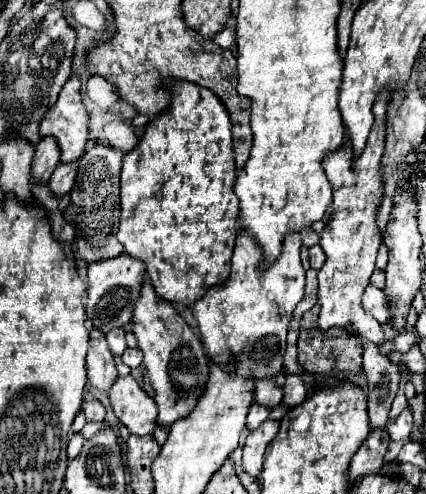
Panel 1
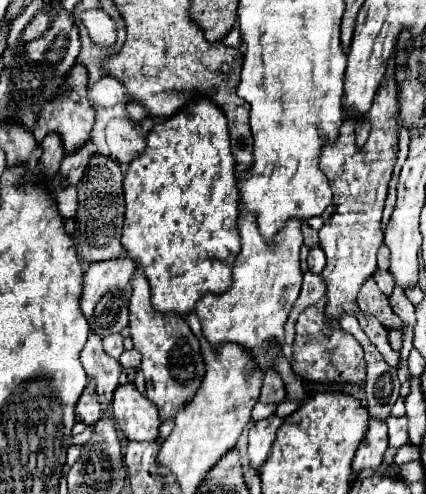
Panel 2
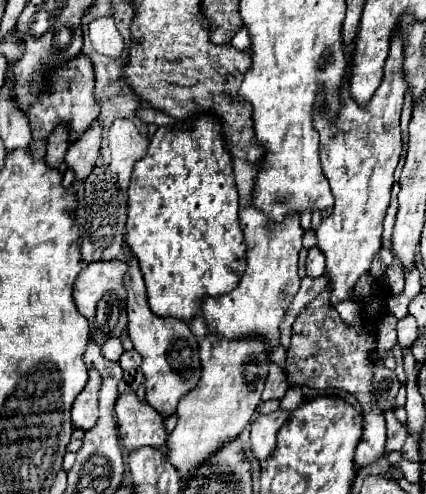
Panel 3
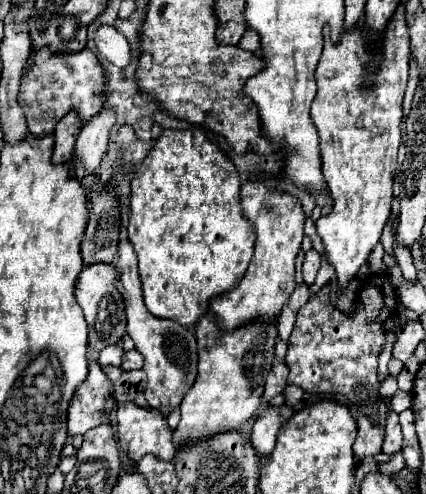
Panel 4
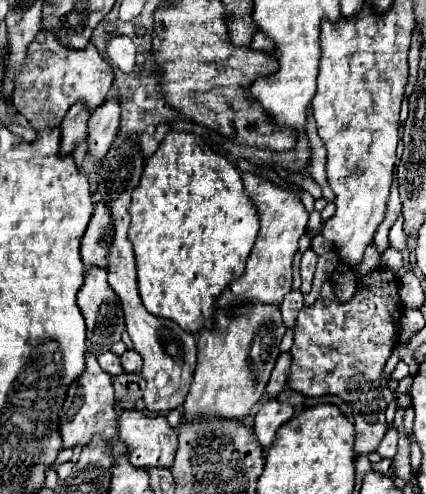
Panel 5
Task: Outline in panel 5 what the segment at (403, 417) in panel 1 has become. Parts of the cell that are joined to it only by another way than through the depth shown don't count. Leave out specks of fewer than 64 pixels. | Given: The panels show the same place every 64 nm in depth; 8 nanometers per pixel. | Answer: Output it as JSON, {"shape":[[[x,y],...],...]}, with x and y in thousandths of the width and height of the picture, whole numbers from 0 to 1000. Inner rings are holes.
{"shape":[[[915,858],[906,870],[906,883],[901,883],[901,891],[883,915],[897,927],[925,927],[930,911],[934,911],[934,866],[930,866],[930,858]]]}

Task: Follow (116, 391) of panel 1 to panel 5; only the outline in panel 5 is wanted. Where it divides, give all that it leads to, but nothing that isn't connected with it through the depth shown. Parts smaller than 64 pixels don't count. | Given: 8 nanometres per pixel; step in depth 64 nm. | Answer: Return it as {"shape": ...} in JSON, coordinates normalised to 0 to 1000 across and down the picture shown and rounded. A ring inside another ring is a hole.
{"shape":[[[291,830],[277,846],[277,883],[282,895],[296,903],[305,939],[333,947],[333,943],[404,943],[413,903],[418,903],[418,879],[408,866],[399,866],[390,842],[343,842],[329,830]]]}

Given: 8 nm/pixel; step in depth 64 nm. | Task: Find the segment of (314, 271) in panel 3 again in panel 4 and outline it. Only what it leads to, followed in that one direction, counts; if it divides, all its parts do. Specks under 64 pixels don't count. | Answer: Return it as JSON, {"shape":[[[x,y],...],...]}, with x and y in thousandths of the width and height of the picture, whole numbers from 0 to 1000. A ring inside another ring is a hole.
{"shape":[[[737,502],[718,510],[718,526],[714,526],[714,538],[709,538],[709,555],[714,555],[718,575],[737,575],[737,563],[751,547],[751,526],[756,526],[756,514],[742,510]]]}

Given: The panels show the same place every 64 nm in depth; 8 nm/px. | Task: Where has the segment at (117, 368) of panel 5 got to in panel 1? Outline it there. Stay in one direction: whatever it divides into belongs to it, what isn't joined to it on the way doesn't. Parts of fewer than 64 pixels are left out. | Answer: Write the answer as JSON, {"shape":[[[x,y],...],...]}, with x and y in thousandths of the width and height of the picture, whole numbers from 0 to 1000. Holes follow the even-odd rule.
{"shape":[[[263,664],[263,672],[249,676],[249,688],[268,717],[286,717],[296,709],[296,668],[291,664]]]}

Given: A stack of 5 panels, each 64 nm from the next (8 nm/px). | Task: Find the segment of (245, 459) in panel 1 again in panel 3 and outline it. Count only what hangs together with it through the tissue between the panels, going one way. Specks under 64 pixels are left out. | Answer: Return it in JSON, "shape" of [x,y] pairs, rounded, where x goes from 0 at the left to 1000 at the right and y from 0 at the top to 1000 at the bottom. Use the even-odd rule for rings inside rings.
{"shape":[[[648,830],[629,842],[606,842],[592,854],[587,895],[592,895],[592,919],[606,935],[620,935],[648,907],[648,874],[671,854],[671,846],[676,846],[676,834]]]}

